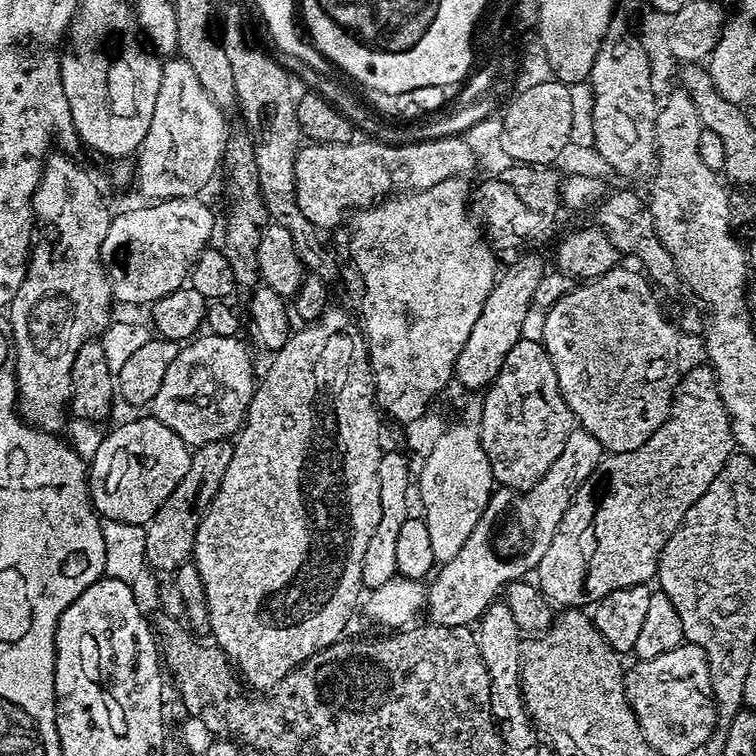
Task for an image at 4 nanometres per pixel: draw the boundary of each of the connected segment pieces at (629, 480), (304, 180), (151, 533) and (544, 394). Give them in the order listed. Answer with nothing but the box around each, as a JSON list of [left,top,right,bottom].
[[534,366,733,606],[294,140,392,230],[145,439,234,574],[480,338,574,490]]

